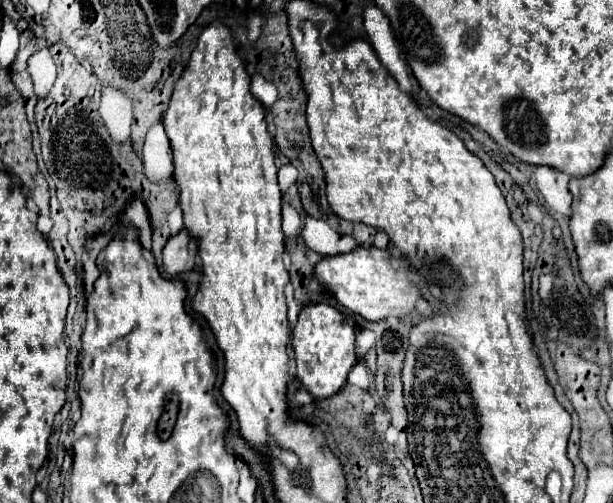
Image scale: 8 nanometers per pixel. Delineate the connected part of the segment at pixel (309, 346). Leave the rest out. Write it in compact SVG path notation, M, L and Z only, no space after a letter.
M310 303L300 311L298 323L292 333L292 347L296 355L298 379L314 397L332 397L346 383L352 365L358 361L354 353L354 341L354 327L346 323L344 315L338 309L326 303Z

